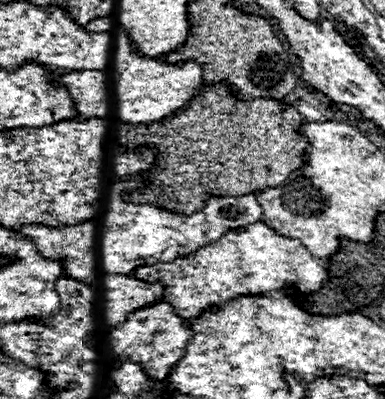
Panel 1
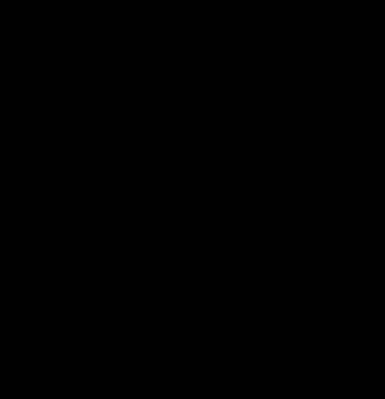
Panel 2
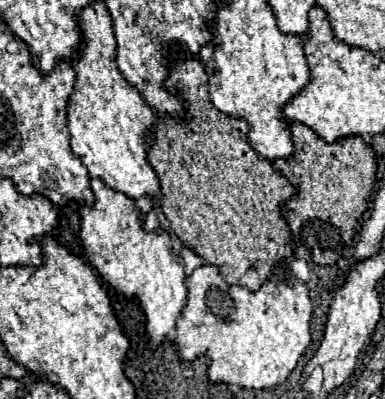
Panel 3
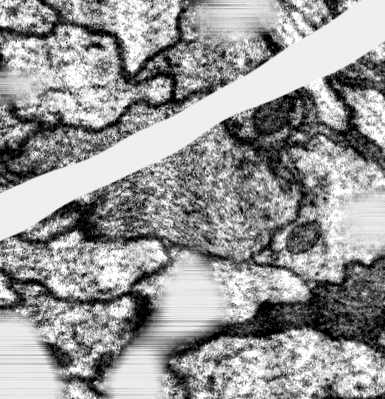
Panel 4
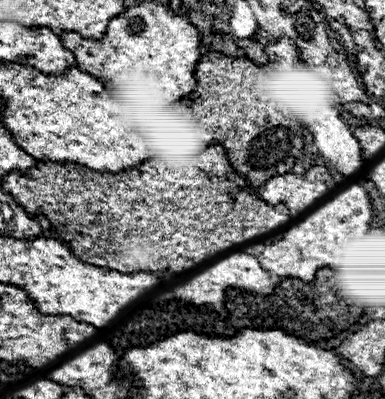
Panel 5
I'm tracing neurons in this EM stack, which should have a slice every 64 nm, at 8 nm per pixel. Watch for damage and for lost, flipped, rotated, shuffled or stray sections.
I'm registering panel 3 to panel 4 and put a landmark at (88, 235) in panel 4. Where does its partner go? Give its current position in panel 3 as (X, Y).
(129, 106)

